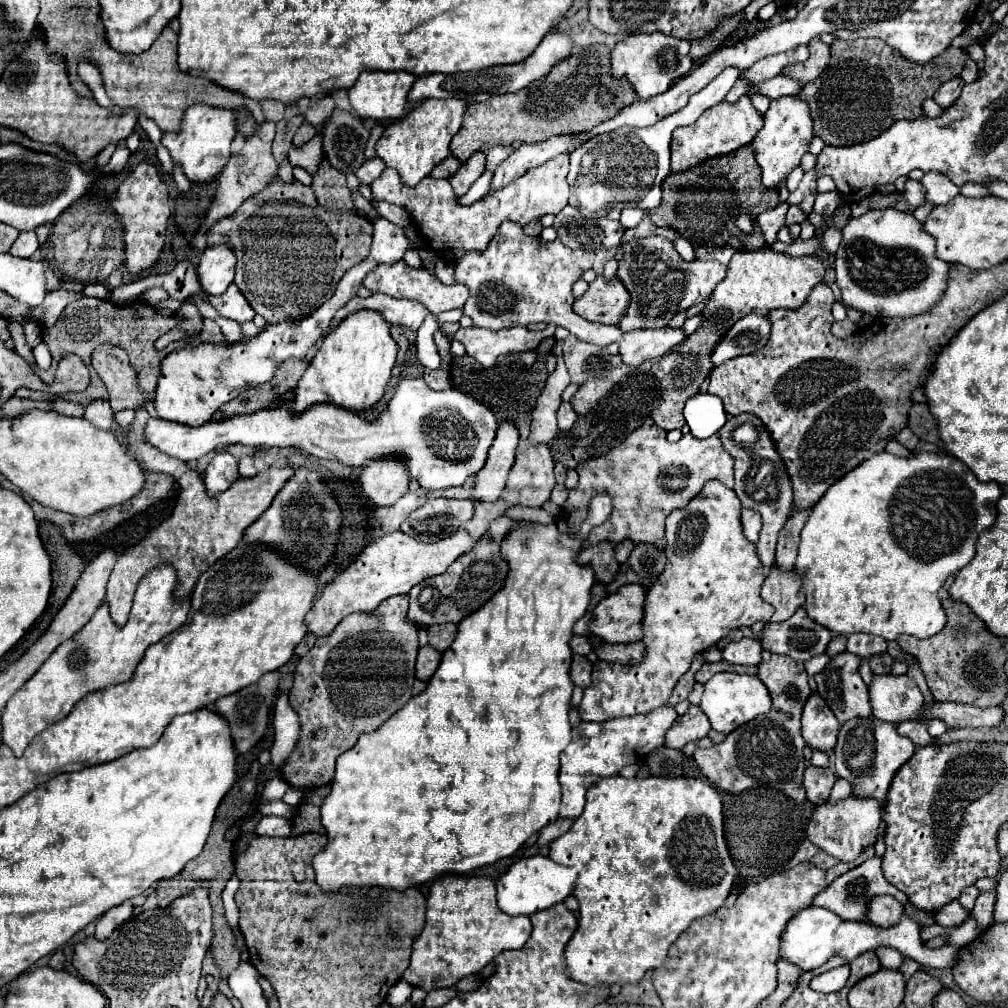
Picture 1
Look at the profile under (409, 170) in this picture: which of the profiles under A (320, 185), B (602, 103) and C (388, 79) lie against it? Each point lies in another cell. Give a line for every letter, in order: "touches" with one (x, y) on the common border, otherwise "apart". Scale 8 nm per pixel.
A: apart
B: touches (458, 130)
C: touches (401, 117)

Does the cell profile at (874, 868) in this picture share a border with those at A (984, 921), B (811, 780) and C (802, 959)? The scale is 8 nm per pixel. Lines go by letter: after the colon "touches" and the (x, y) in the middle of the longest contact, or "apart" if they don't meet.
A: apart
B: apart
C: touches (838, 915)

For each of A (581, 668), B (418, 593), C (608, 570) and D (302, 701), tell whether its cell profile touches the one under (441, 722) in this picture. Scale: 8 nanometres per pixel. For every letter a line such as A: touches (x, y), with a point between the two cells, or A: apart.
A: touches (570, 671)
B: touches (502, 582)
C: touches (586, 563)
D: touches (365, 733)

